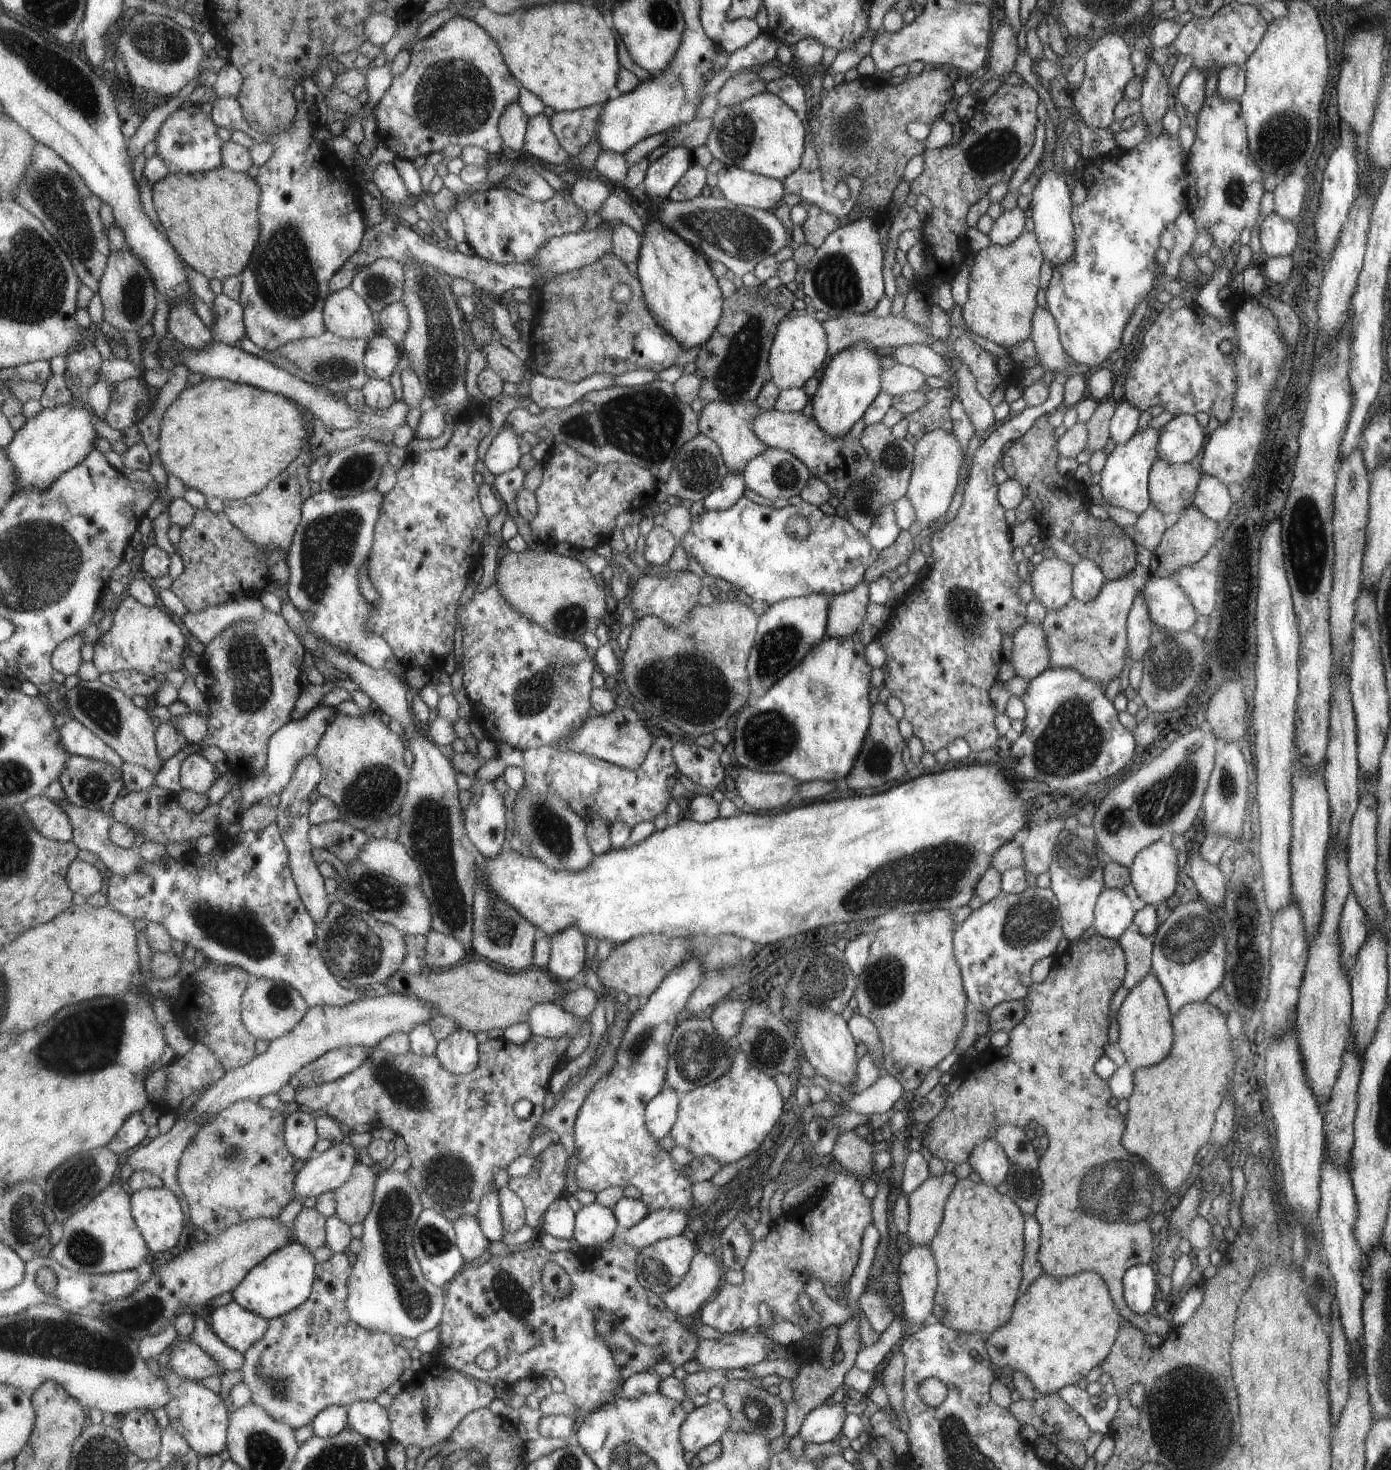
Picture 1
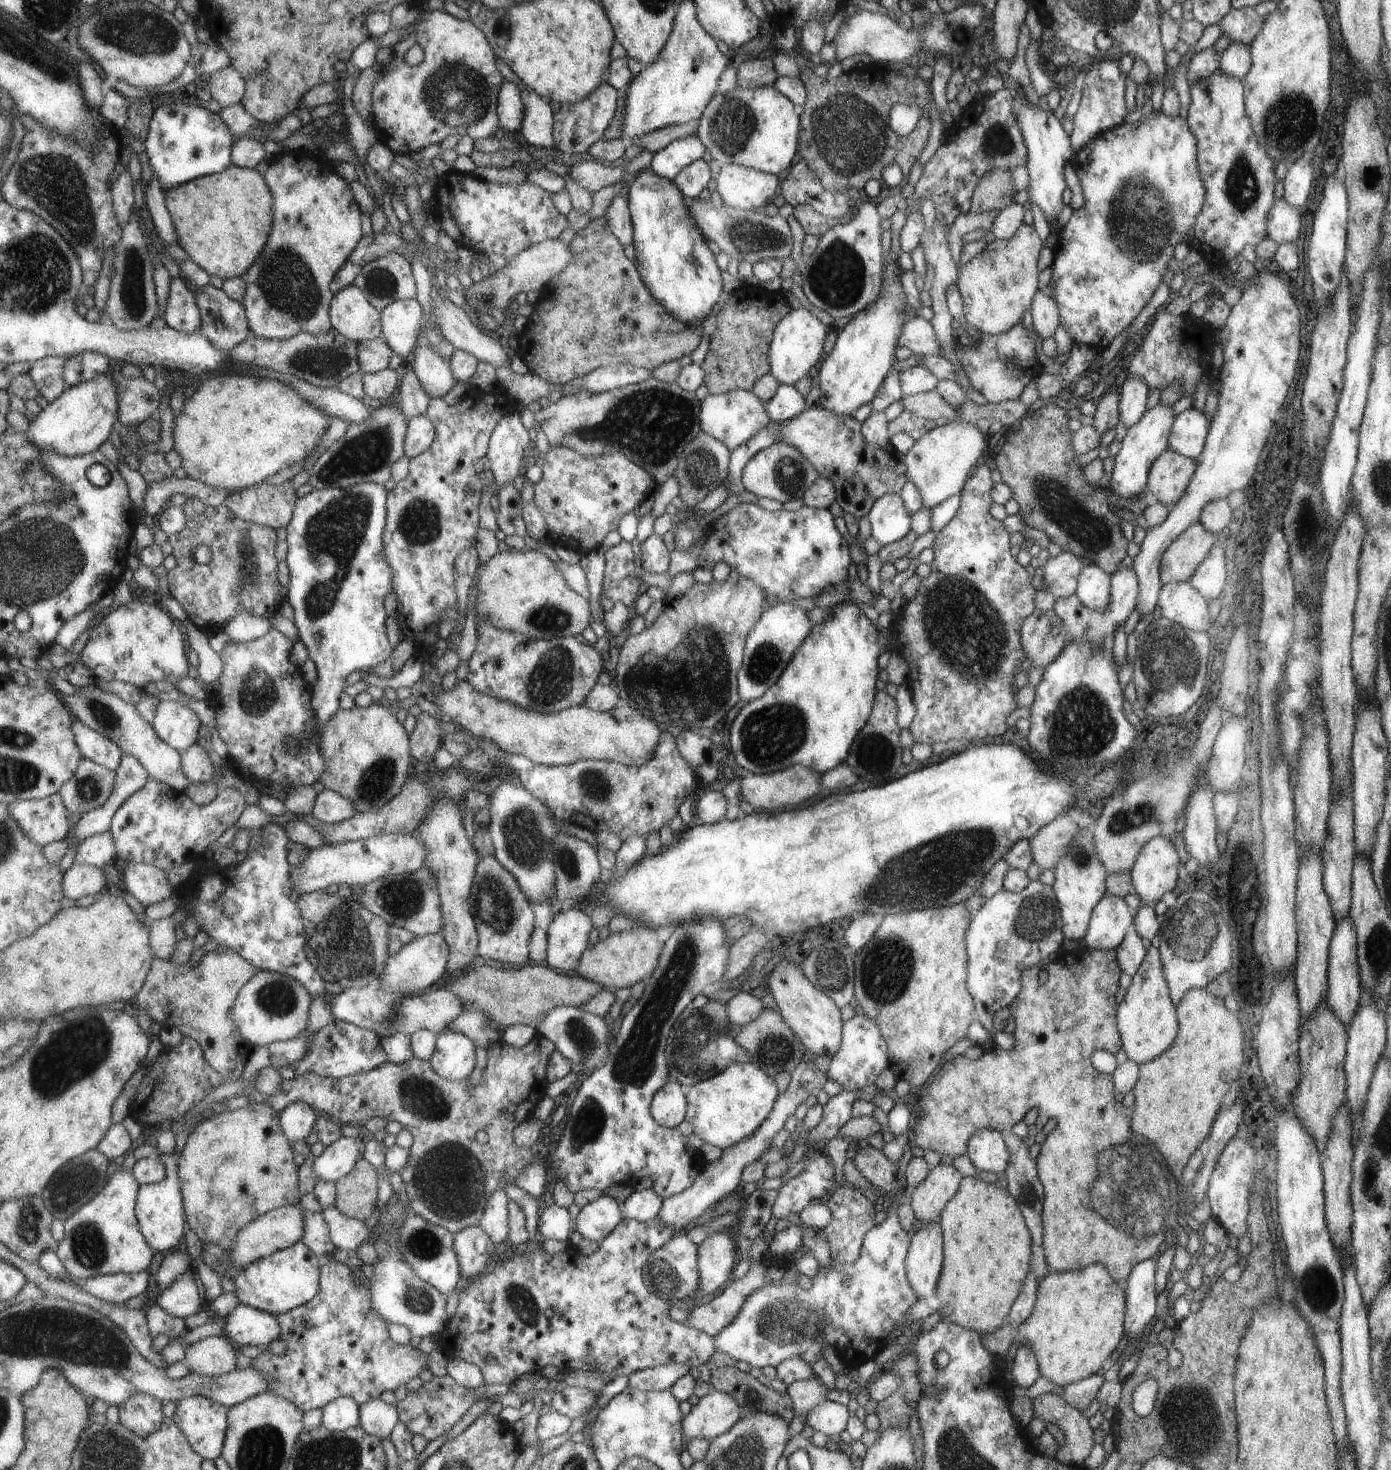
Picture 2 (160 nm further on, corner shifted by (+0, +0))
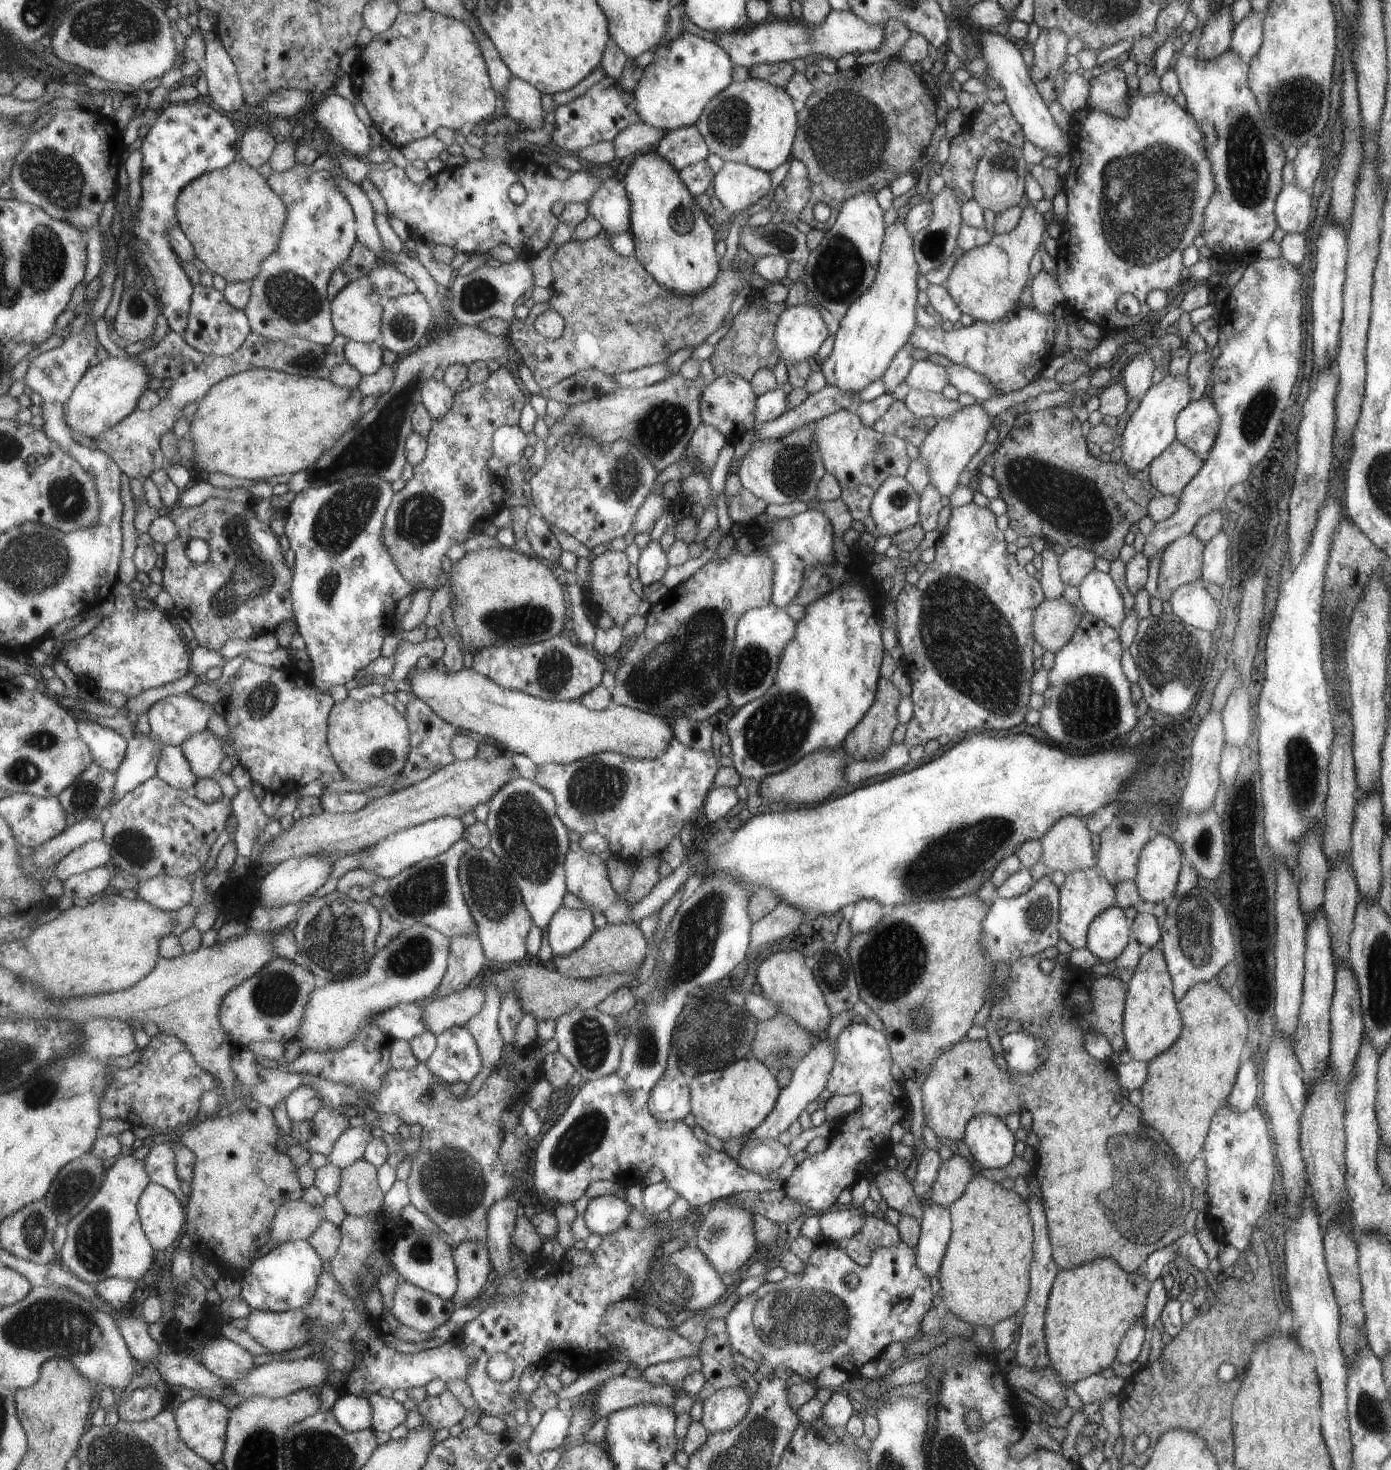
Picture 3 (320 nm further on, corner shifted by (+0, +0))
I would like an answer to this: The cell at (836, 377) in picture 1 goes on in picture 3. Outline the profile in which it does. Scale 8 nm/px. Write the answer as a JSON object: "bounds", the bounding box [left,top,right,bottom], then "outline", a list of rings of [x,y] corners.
{"bounds":[821,221,917,392],"outline":[[[903,221],[885,228],[879,267],[872,286],[857,299],[839,323],[833,336],[833,350],[821,364],[821,374],[827,386],[837,386],[843,392],[861,392],[873,380],[882,378],[893,356],[909,339],[915,326],[915,296],[917,296],[917,262],[913,256],[912,236]]]}

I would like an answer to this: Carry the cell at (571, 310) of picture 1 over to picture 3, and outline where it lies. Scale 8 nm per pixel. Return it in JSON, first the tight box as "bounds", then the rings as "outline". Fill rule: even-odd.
{"bounds":[508,230,756,389],"outline":[[[603,230],[600,234],[593,236],[590,240],[571,239],[567,243],[561,245],[550,260],[550,266],[554,277],[554,282],[551,284],[553,295],[549,300],[547,300],[547,302],[535,304],[524,320],[517,319],[515,320],[515,324],[511,325],[508,339],[511,344],[519,350],[519,354],[521,354],[523,358],[523,364],[525,364],[532,372],[540,389],[551,388],[551,386],[555,386],[555,384],[559,384],[559,382],[562,382],[564,379],[570,378],[581,371],[595,369],[605,372],[607,375],[614,376],[614,374],[618,374],[619,372],[630,372],[645,366],[659,364],[659,362],[666,361],[669,356],[673,355],[679,349],[694,349],[701,345],[707,336],[720,328],[727,312],[729,312],[730,304],[733,298],[735,298],[735,294],[740,290],[749,287],[749,280],[747,280],[747,278],[752,274],[751,270],[753,270],[753,264],[756,260],[756,258],[751,258],[751,256],[749,256],[749,260],[747,260],[747,262],[737,263],[737,268],[730,267],[727,268],[727,270],[717,272],[716,279],[713,280],[713,284],[711,284],[709,288],[701,290],[699,294],[693,294],[693,296],[679,296],[679,294],[675,294],[675,292],[671,292],[671,290],[665,290],[663,286],[657,284],[657,281],[653,280],[653,277],[649,276],[648,272],[645,272],[643,266],[640,265],[639,261],[635,260],[634,256],[625,257],[621,254],[617,254],[617,252],[609,246],[609,235],[609,233]],[[548,309],[555,310],[555,312],[559,313],[564,320],[564,333],[560,338],[555,340],[543,338],[543,336],[537,332],[537,328],[535,328],[535,320],[537,320],[537,318],[539,318],[539,316]]]}

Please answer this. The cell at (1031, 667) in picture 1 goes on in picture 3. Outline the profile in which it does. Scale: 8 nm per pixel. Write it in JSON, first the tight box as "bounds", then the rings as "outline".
{"bounds":[1030,598,1082,654],"outline":[[[1065,598],[1043,600],[1030,618],[1037,643],[1043,650],[1055,654],[1071,639],[1082,614],[1081,609]]]}

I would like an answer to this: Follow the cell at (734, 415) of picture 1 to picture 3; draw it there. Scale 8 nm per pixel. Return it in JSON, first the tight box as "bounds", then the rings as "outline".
{"bounds":[700,374,756,446],"outline":[[[721,374],[705,388],[700,397],[700,422],[715,428],[729,445],[735,446],[745,432],[755,428],[755,407],[756,394],[750,382],[735,374]]]}

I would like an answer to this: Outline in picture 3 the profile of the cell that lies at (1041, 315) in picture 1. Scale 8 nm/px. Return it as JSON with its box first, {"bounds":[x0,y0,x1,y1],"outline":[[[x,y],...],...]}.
{"bounds":[1031,269,1062,314],"outline":[[[1041,269],[1031,280],[1031,305],[1041,314],[1052,314],[1061,302],[1062,294],[1056,278]]]}

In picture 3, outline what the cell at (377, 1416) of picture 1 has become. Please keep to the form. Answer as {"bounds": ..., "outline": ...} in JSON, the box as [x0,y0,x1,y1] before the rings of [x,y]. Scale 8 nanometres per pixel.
{"bounds":[368,1393,409,1434],"outline":[[[378,1393],[368,1397],[373,1404],[373,1430],[377,1434],[389,1433],[407,1420],[409,1410],[403,1402],[397,1402],[395,1398],[383,1398]]]}

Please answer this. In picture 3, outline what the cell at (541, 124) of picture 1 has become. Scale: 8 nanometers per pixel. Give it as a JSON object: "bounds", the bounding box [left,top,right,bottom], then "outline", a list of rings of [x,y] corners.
{"bounds":[505,75,545,131],"outline":[[[513,75],[505,92],[505,112],[517,120],[522,129],[535,131],[545,124],[545,110],[541,104],[541,92],[529,82]]]}

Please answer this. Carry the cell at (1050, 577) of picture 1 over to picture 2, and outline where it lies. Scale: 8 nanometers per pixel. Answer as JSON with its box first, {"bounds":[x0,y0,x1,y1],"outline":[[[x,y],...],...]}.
{"bounds":[1041,551,1082,599],"outline":[[[1061,551],[1055,557],[1049,557],[1041,566],[1043,579],[1047,583],[1045,590],[1056,599],[1072,595],[1076,591],[1082,568],[1079,557],[1072,552]]]}

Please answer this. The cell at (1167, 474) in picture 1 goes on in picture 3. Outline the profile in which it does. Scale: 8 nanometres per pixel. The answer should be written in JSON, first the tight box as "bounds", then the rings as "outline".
{"bounds":[1147,439,1201,496],"outline":[[[1174,439],[1147,467],[1149,484],[1159,495],[1179,496],[1201,466],[1201,460]]]}

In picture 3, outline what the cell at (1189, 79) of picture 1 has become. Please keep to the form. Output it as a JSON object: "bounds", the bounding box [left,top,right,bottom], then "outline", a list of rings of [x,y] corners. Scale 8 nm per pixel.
{"bounds":[1195,5,1234,60],"outline":[[[1225,5],[1206,20],[1195,52],[1197,60],[1213,60],[1230,48],[1234,25],[1229,11],[1229,6]]]}

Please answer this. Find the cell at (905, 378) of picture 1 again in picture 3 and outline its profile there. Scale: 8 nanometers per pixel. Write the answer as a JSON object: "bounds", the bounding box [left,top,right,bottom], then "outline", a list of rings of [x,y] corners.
{"bounds":[904,359,948,392],"outline":[[[927,359],[914,361],[904,382],[909,390],[932,392],[940,392],[941,388],[948,384],[945,368],[929,362]]]}

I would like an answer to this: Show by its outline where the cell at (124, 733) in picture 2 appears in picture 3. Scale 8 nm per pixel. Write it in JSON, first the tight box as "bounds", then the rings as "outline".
{"bounds":[158,744,198,792],"outline":[[[161,744],[158,776],[170,786],[187,792],[196,787],[198,780],[182,747],[169,744]]]}

